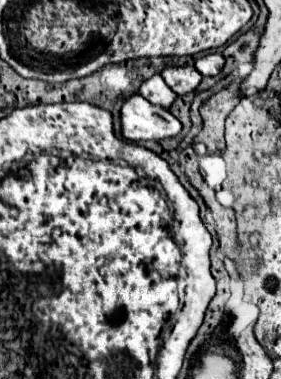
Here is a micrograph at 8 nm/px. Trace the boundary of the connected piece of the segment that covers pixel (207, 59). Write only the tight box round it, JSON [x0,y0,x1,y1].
[196,52,224,76]

